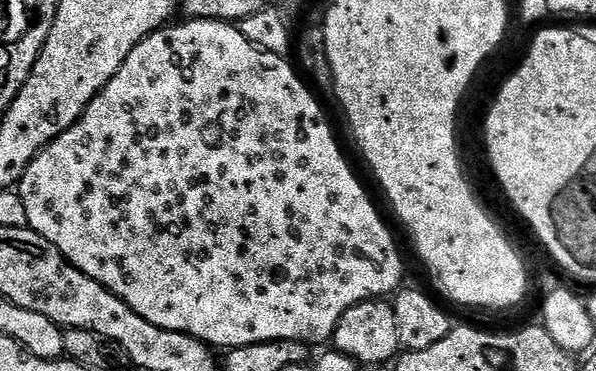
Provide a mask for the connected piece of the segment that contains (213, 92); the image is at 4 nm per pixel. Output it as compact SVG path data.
M189 18L184 22L186 24L173 22L164 28L158 28L143 42L139 42L139 46L135 46L135 50L131 50L131 54L127 54L127 58L123 62L123 66L119 66L115 78L111 78L111 82L107 82L107 86L103 86L100 94L85 107L85 113L67 131L59 134L59 138L52 140L30 162L19 185L23 210L27 210L27 227L33 232L39 233L43 238L47 238L47 242L51 242L51 246L55 246L59 250L59 254L68 264L74 264L79 271L87 274L87 278L99 282L107 290L114 292L120 300L127 302L127 306L131 306L131 310L135 310L135 314L139 314L139 318L147 318L147 322L151 322L151 326L159 326L163 330L179 330L179 334L191 334L217 350L228 350L248 344L262 344L272 340L294 340L310 346L321 344L324 340L325 343L332 341L333 332L339 326L339 318L347 310L351 310L351 306L361 304L364 300L392 297L402 287L401 279L405 276L405 264L401 261L401 252L397 249L397 244L393 241L393 236L389 233L384 218L377 213L377 208L373 205L368 190L361 185L360 178L353 173L352 166L345 161L345 156L341 153L336 138L333 137L333 128L329 125L329 120L325 117L320 102L309 93L310 85L302 79L298 69L294 65L293 69L288 64L290 61L286 57L265 52L262 48L256 48L254 44L247 42L247 38L243 38L240 27L236 23L223 20L198 20L196 18Z

